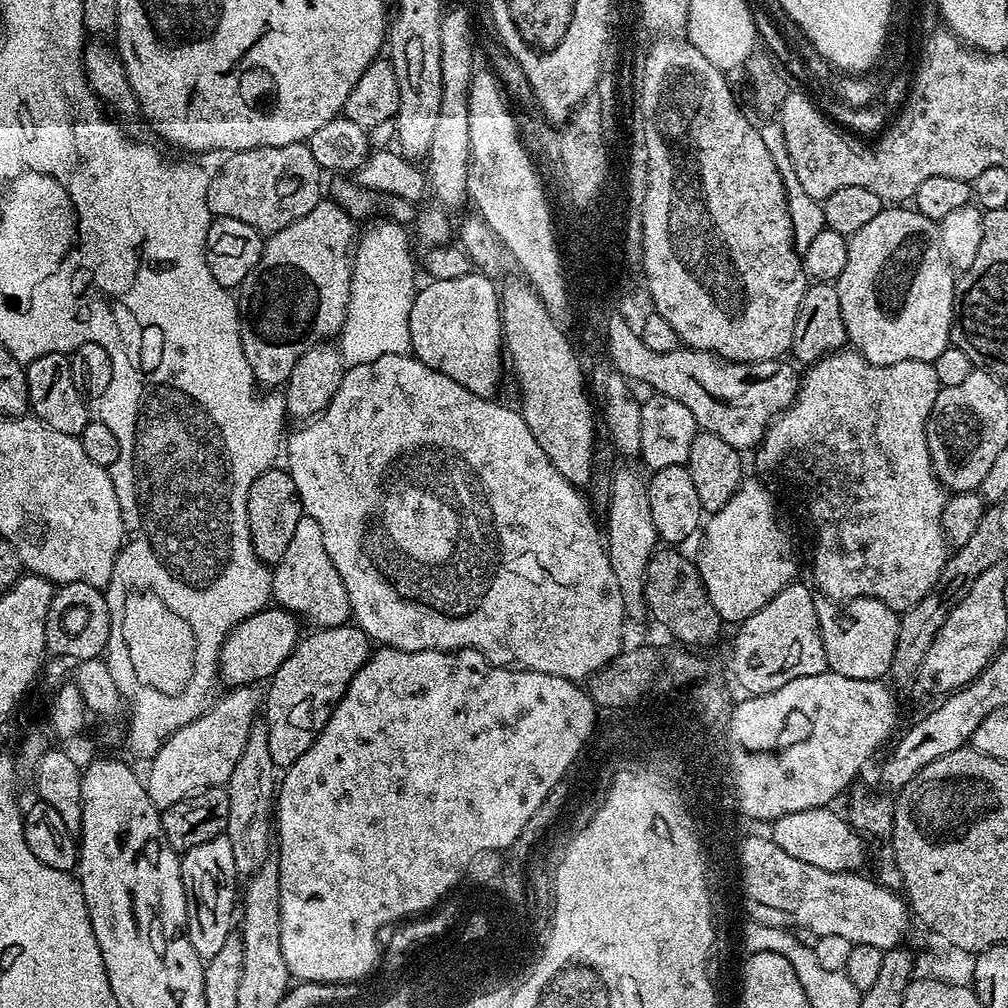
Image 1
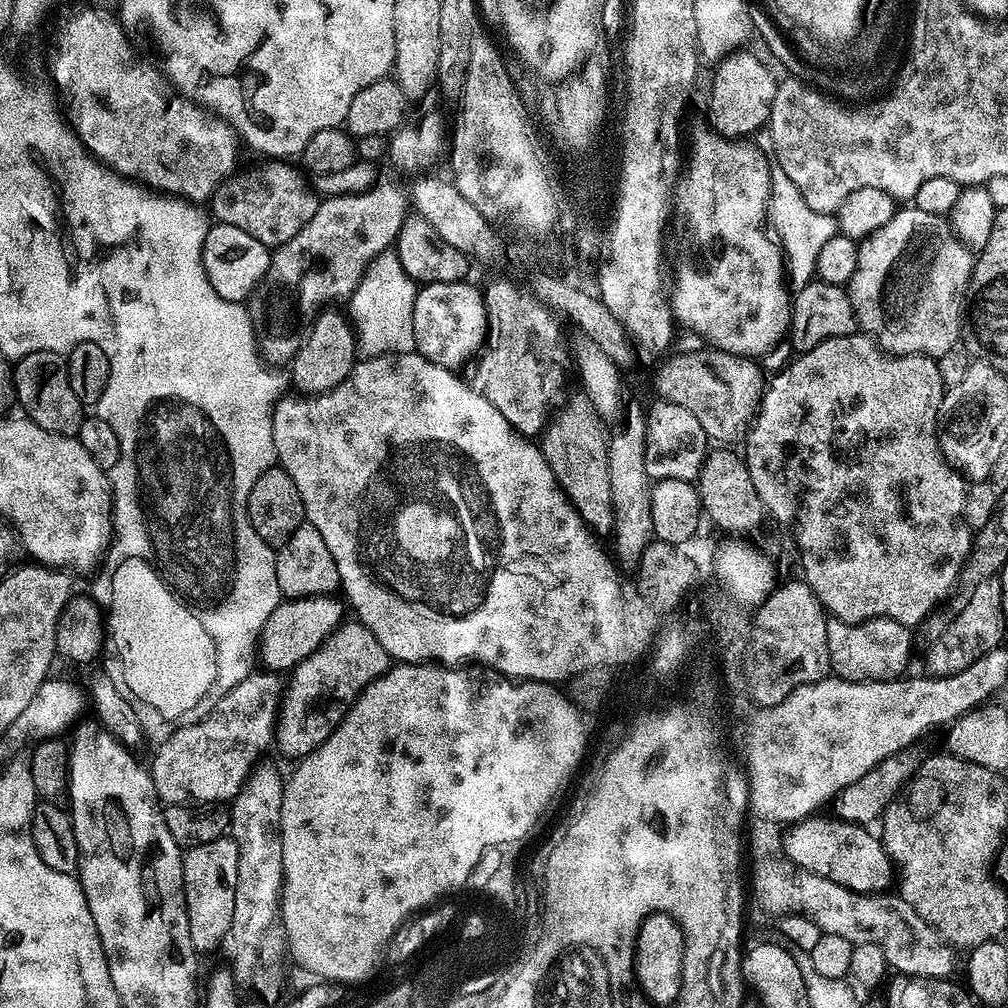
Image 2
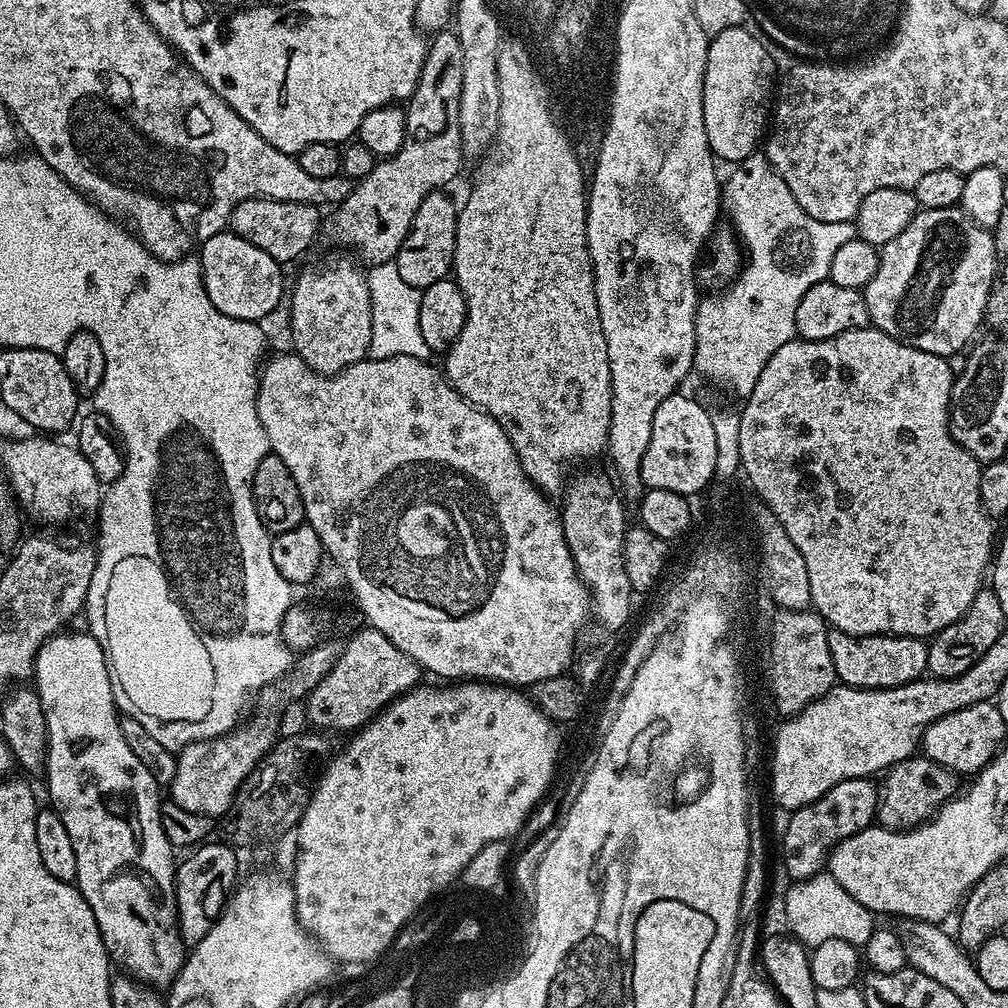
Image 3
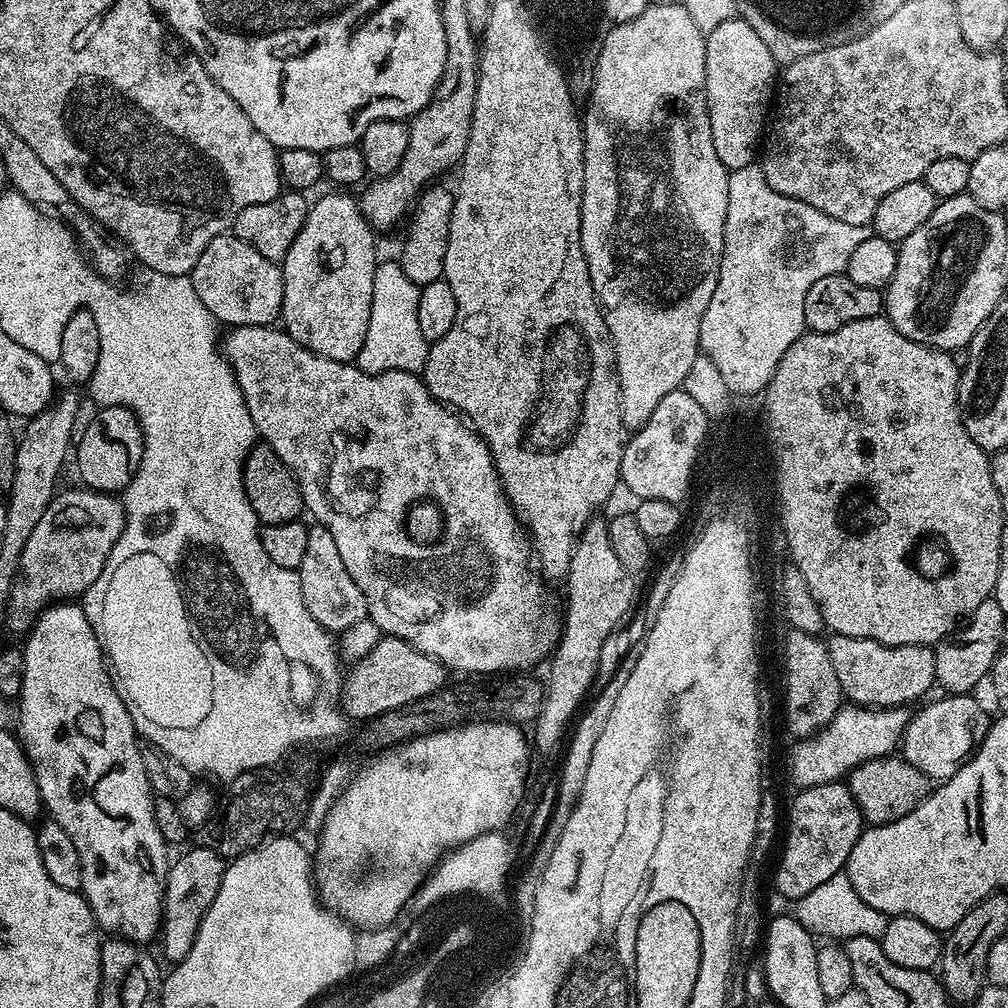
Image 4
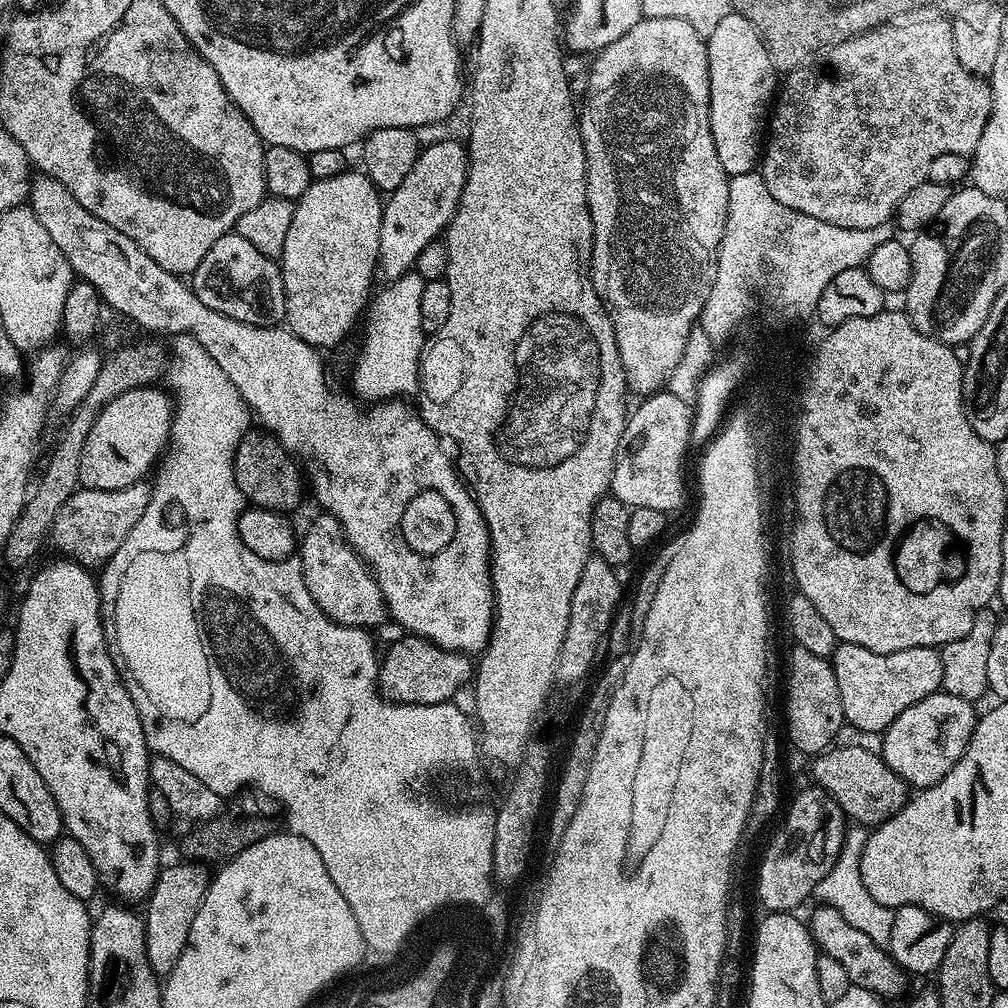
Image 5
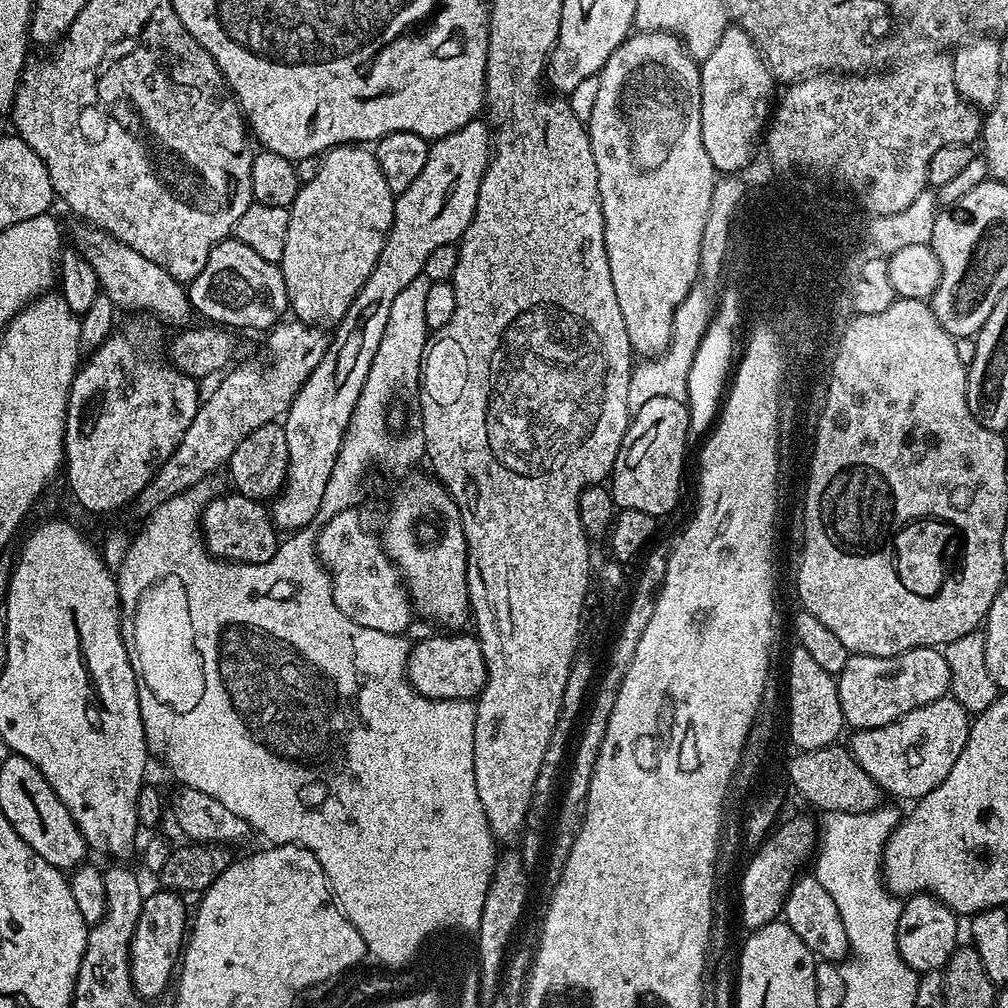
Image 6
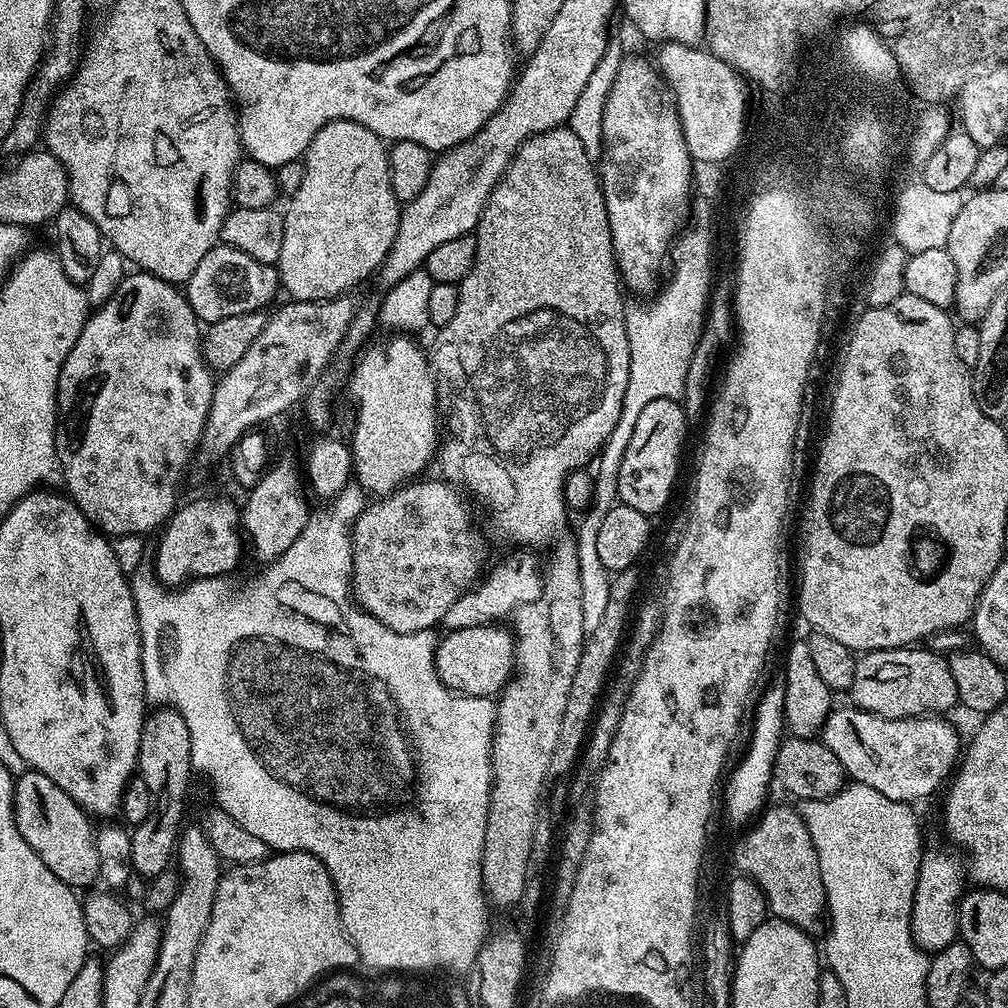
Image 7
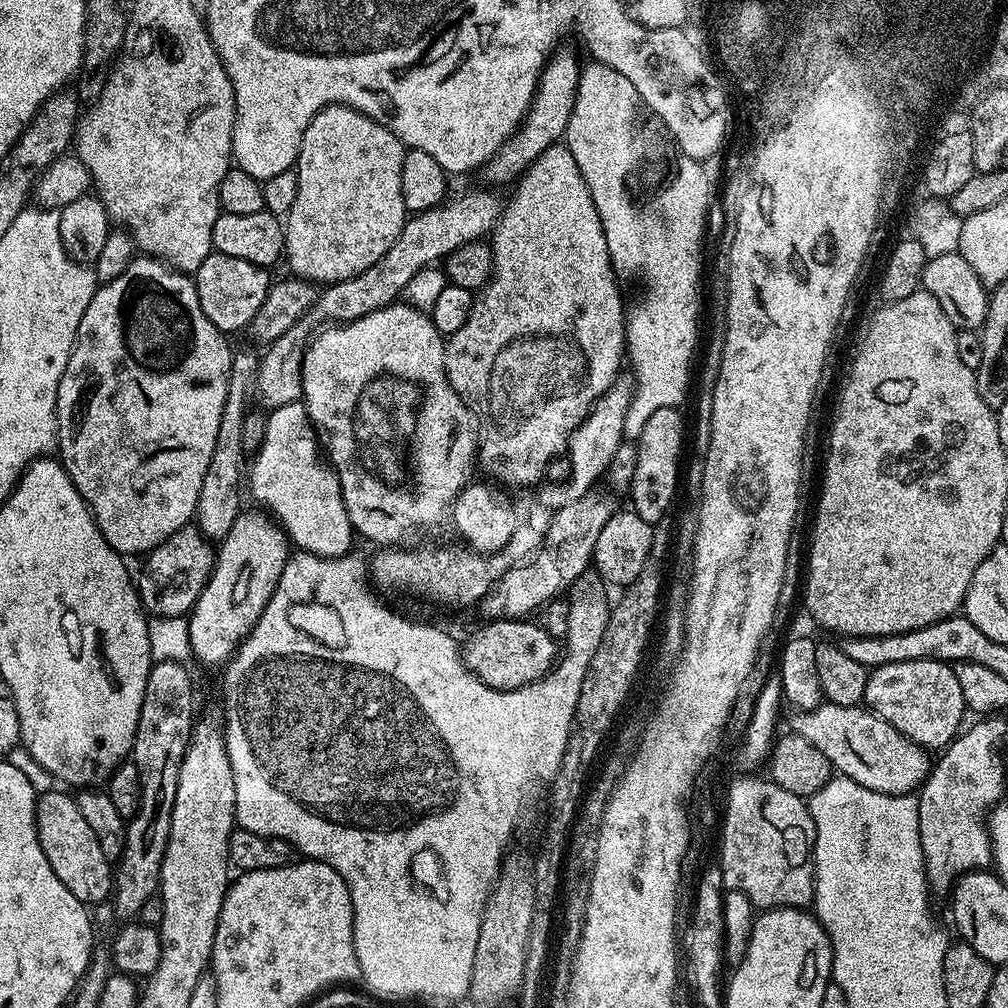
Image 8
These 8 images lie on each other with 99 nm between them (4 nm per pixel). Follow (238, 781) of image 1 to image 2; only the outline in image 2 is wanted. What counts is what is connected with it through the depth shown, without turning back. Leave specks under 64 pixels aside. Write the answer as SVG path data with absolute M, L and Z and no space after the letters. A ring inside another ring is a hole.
M265 762L257 763L246 782L240 788L236 799L230 804L230 835L232 841L238 846L238 882L234 890L234 918L230 933L230 952L240 956L240 964L252 964L252 948L260 948L264 933L273 927L280 907L280 894L282 889L276 884L276 864L282 864L282 838L280 837L280 811L284 797L282 776L275 772Z

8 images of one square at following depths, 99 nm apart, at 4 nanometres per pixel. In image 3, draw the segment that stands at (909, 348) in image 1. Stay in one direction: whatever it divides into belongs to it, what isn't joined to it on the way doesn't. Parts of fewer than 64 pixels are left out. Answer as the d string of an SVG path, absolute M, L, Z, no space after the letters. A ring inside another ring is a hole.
M959 206L955 208L943 208L942 210L930 210L926 208L917 211L915 218L910 222L910 226L906 226L906 230L902 230L902 234L898 234L898 238L890 238L890 242L882 245L879 249L879 254L878 274L874 274L874 278L870 278L870 282L862 290L871 327L890 334L895 340L903 340L905 344L913 344L918 350L926 350L926 354L938 354L947 358L955 352L965 351L973 343L972 335L979 330L980 324L982 328L982 325L985 323L984 311L986 310L986 302L990 298L992 283L998 275L995 235L989 229L975 224L966 215L963 208Z

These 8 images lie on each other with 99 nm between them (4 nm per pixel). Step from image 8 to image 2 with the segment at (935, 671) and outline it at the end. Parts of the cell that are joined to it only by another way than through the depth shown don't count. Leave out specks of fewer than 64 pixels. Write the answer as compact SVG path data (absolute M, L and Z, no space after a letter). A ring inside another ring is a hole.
M875 616L863 620L860 624L847 624L835 618L829 619L826 626L826 646L830 650L832 672L841 680L890 680L909 671L908 663L912 660L912 632L907 624L899 624L885 616Z

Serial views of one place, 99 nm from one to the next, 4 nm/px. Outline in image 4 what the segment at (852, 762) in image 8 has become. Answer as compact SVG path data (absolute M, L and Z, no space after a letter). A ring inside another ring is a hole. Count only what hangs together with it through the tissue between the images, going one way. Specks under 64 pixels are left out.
M944 694L941 697L941 700L929 699L929 704L909 719L902 741L903 760L922 770L932 782L948 780L971 758L986 738L990 723L990 715L975 700L975 695Z

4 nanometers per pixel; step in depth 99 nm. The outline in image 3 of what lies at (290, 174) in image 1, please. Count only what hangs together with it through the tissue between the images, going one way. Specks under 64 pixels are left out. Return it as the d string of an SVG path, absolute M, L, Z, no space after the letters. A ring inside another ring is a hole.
M243 200L234 206L230 221L231 231L236 232L246 242L254 242L258 250L266 250L270 258L277 260L281 266L287 260L296 260L312 244L316 231L320 228L321 209L315 204L299 204L285 200Z

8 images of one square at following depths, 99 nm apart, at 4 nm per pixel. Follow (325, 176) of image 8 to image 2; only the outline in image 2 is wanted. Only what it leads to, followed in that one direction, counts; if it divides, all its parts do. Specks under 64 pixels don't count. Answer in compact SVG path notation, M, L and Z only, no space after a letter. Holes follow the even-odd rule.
M324 310L311 321L312 329L300 341L300 349L290 361L295 391L300 394L319 394L338 386L352 373L358 359L356 333L349 317L340 312Z

